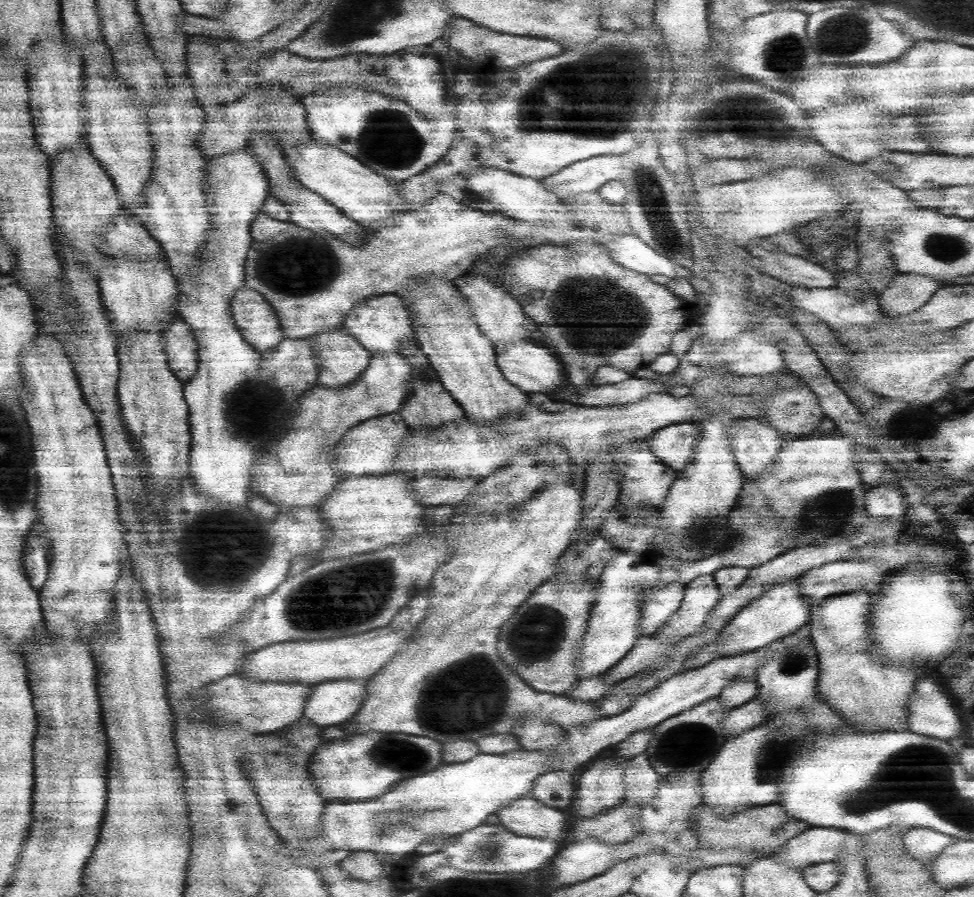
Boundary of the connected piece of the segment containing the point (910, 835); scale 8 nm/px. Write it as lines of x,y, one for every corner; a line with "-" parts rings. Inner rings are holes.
926,827
912,828
904,833
902,839
906,850
921,862
932,861
957,840
955,836

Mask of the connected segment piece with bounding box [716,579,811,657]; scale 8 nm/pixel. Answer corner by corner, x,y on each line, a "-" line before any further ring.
797,579
786,580
772,585
762,596
755,597
748,606
739,610
734,618
724,625
716,638
717,650
722,656
738,655
770,645
774,641
788,637
809,622
808,599
799,591

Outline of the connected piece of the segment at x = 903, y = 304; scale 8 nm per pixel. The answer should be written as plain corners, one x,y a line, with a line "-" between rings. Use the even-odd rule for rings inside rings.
902,273
877,293
874,304
879,304
882,314
892,317
918,310
942,288
942,284
930,276

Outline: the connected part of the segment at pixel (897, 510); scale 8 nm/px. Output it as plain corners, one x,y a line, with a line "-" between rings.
883,486
873,488
866,493
865,508
871,518
886,516
886,518
898,520
906,512
906,504
901,493

